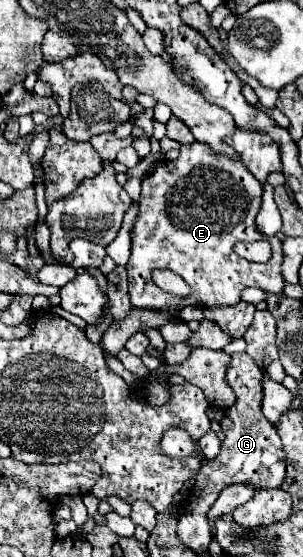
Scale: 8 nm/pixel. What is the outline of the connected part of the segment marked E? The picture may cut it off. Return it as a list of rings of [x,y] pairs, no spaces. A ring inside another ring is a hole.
[[[194,141],[192,145],[180,147],[180,157],[174,161],[160,161],[156,169],[142,179],[142,193],[138,201],[138,215],[132,225],[132,255],[126,263],[128,271],[128,293],[134,307],[150,307],[150,309],[174,309],[174,307],[216,307],[216,305],[236,305],[240,301],[240,293],[246,287],[258,287],[262,291],[282,293],[284,277],[280,273],[282,261],[282,241],[278,237],[266,237],[256,229],[256,215],[260,211],[262,201],[262,183],[244,169],[244,165],[232,157],[224,157],[214,153],[210,145],[202,145]],[[266,239],[272,245],[272,257],[268,263],[252,263],[238,257],[232,247],[238,241],[256,241]],[[154,267],[168,267],[178,273],[188,285],[190,295],[186,299],[166,293],[154,285],[150,279]]]

